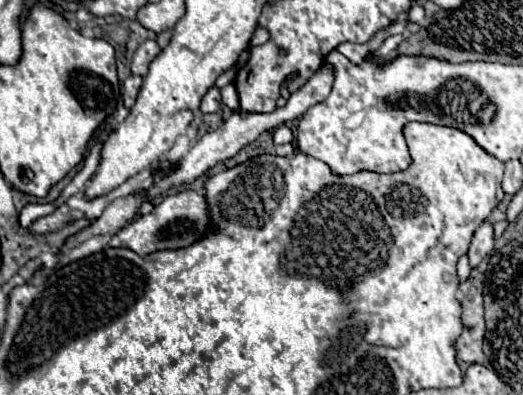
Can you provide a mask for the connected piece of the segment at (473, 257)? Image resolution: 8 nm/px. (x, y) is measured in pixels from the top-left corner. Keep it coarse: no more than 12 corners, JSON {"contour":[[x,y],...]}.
{"contour":[[483,222],[475,230],[469,252],[469,266],[493,250],[493,226]]}

